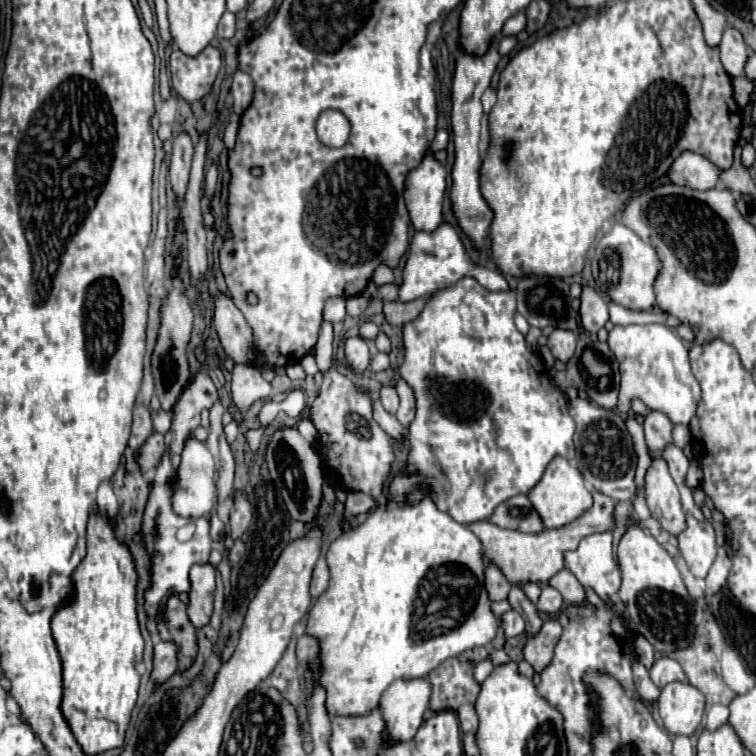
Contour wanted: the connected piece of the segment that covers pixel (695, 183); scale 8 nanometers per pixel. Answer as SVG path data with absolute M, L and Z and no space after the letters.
M686 151L672 163L668 177L674 185L708 191L718 185L720 173L722 169L716 167L710 159L704 159L704 155Z

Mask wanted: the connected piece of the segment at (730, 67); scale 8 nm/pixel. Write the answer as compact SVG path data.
M728 27L720 41L720 61L730 77L744 75L744 65L748 61L748 47L738 29Z

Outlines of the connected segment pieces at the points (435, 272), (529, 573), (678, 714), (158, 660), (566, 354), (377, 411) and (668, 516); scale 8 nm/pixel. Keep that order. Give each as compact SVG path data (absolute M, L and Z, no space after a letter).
M442 223L434 233L418 231L418 233L414 233L414 237L410 241L410 253L408 253L408 261L404 267L404 281L400 285L400 301L410 303L418 297L432 295L436 291L452 287L456 281L460 281L466 275L478 279L478 283L490 291L510 291L510 285L502 273L490 271L486 267L476 267L470 263L456 227Z
M592 491L592 495L594 495L594 505L574 523L568 523L560 529L546 529L538 535L502 529L490 521L472 523L468 527L482 541L484 555L502 569L502 573L510 583L528 583L528 581L542 583L542 581L548 581L552 575L556 575L560 569L564 569L564 553L576 549L582 537L614 529L614 501L608 495L602 495L598 491Z
M670 683L658 699L664 727L672 735L692 735L704 715L704 695L690 683Z
M154 641L154 683L166 681L178 669L180 647L174 641Z
M554 329L550 335L548 335L548 347L552 351L552 355L558 359L558 361L568 361L572 355L574 355L574 349L576 349L576 337L572 331L564 331L564 329Z
M378 397L374 399L374 421L376 421L376 423L378 423L390 437L402 441L406 429L398 423L398 419L396 419L394 415L390 415L390 413L384 411L384 407L382 407L382 403L380 403Z
M654 457L652 465L646 471L646 503L650 507L652 517L660 521L660 525L672 533L678 535L684 531L684 513L680 505L680 493L670 477L668 463L662 457Z

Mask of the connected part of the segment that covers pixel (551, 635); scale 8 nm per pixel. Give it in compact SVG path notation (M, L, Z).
M548 619L536 635L526 637L526 645L522 649L524 659L534 667L536 673L540 673L550 663L552 651L560 639L560 633L562 633L560 623L556 619Z

